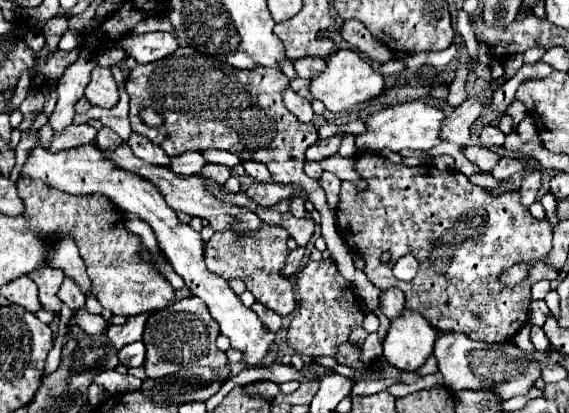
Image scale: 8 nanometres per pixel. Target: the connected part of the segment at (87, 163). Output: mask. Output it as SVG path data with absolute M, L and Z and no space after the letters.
M94 143L72 147L72 149L60 151L60 153L50 153L42 147L36 147L22 167L22 177L26 177L26 175L30 179L42 179L46 185L56 187L66 193L76 193L76 195L102 193L124 213L132 213L132 215L138 215L140 219L144 219L156 233L156 239L158 239L160 247L164 249L164 255L170 259L174 271L184 279L184 283L192 289L192 293L208 305L210 315L220 325L220 333L230 339L230 347L242 351L242 363L246 363L246 367L264 365L264 357L268 355L268 351L274 343L274 333L266 331L264 325L260 323L258 315L252 309L242 305L238 295L228 287L226 279L222 279L220 275L214 275L206 269L204 241L202 241L200 233L176 217L176 211L172 211L166 205L164 195L160 195L160 191L154 187L154 183L148 183L146 179L140 179L140 175L128 173L122 167L116 167L114 163L104 159L104 155L100 153L100 149Z

